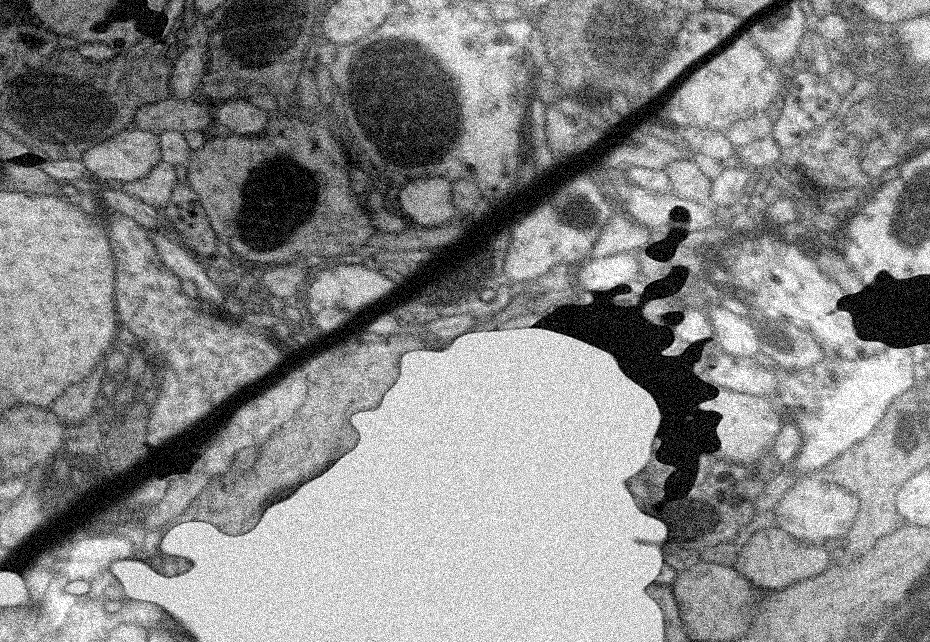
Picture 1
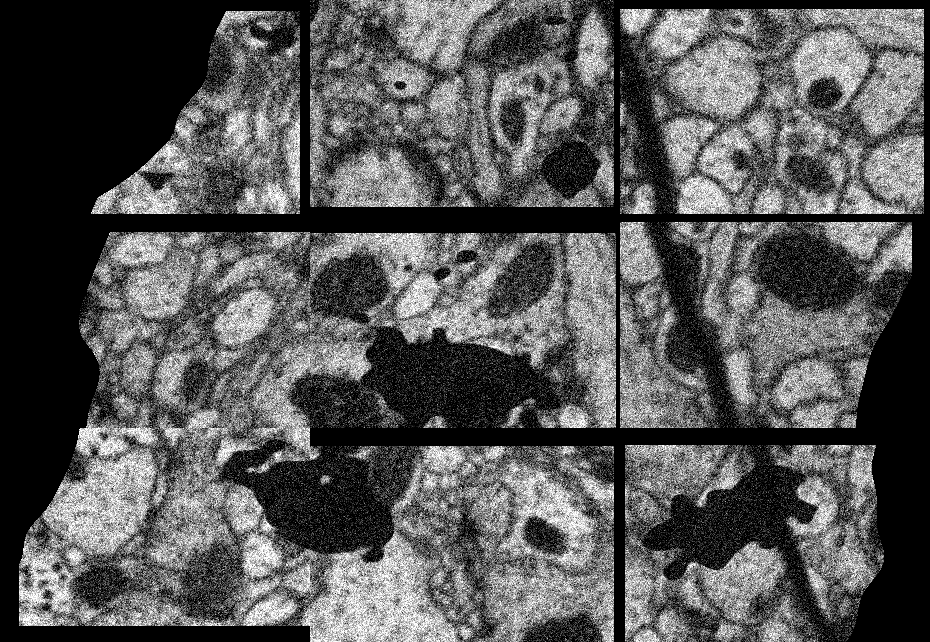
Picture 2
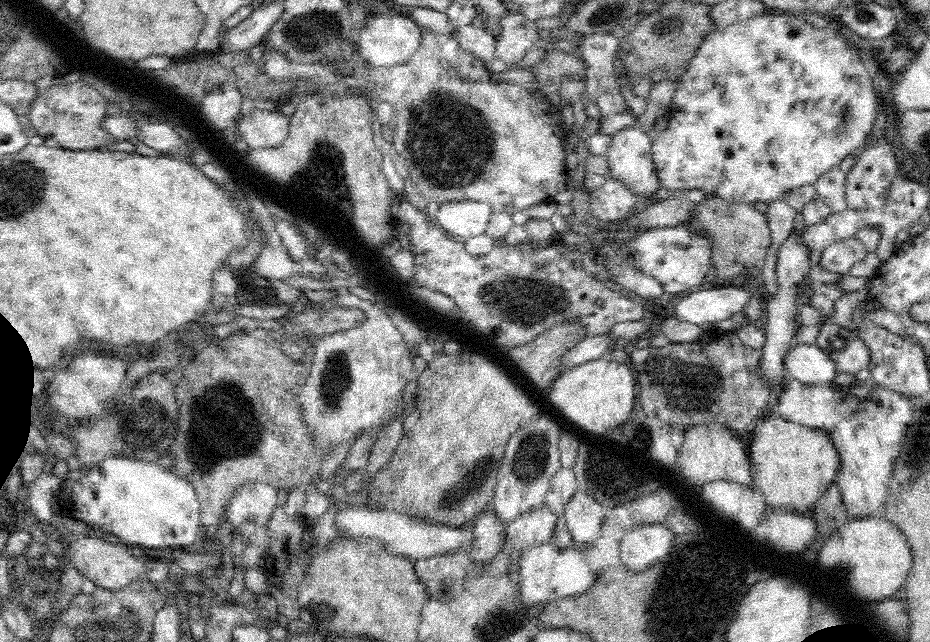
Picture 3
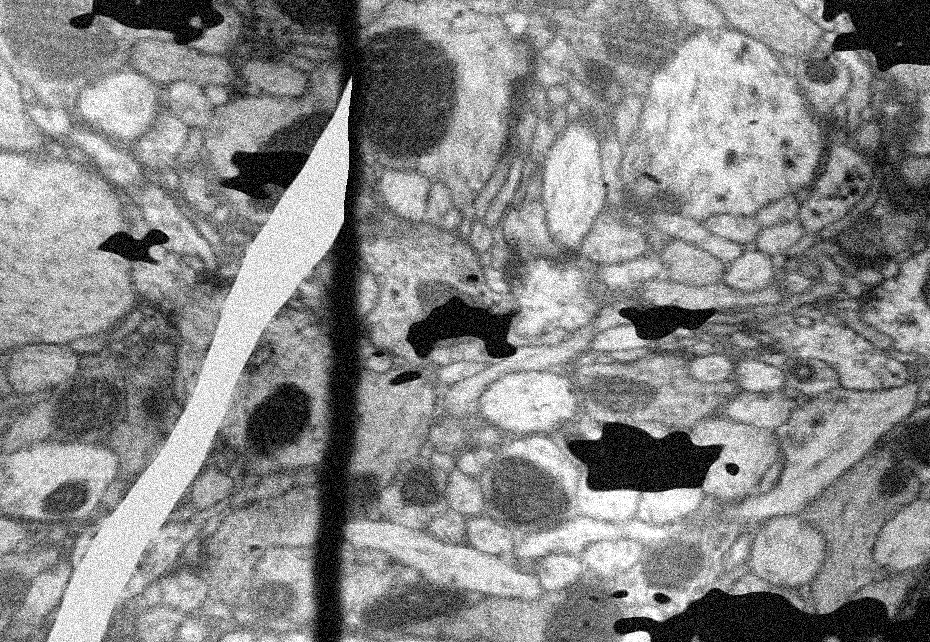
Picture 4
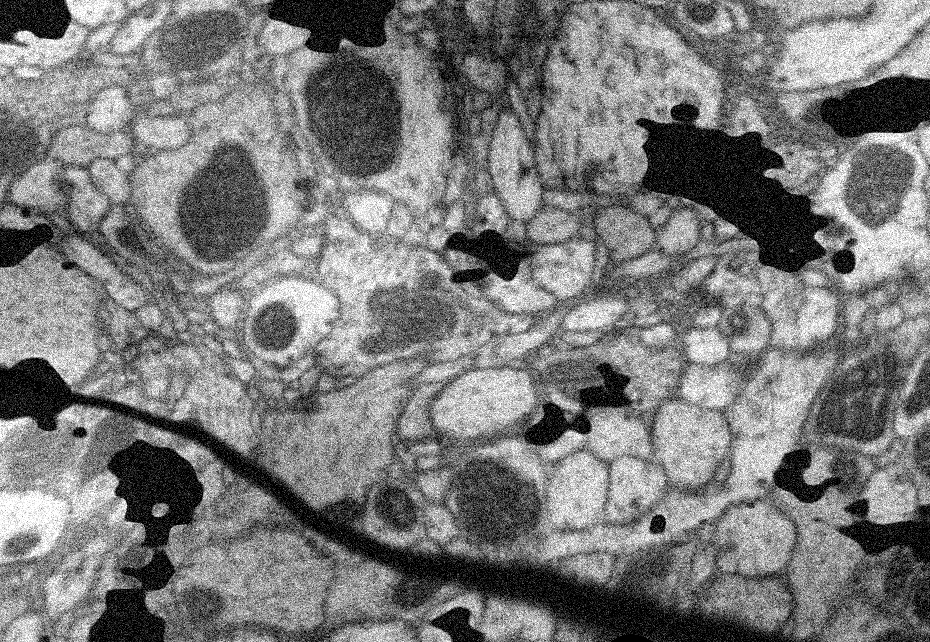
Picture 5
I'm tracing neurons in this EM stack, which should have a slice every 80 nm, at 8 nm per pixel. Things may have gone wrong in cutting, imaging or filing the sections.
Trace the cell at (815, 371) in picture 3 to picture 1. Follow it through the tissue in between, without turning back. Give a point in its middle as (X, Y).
(736, 335)

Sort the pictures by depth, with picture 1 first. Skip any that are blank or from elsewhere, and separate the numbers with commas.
1, 4, 5, 3, 2

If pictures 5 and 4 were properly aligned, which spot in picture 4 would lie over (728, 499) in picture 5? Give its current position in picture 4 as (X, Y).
(760, 514)

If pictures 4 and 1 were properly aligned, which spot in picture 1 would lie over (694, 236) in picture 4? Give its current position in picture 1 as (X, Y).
(683, 154)

